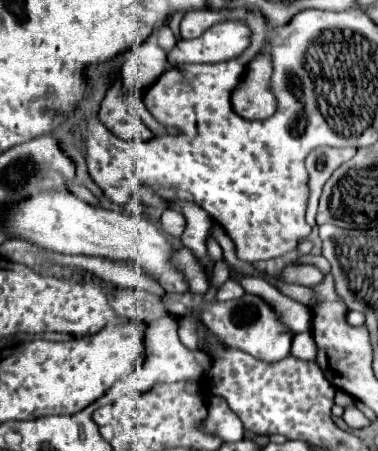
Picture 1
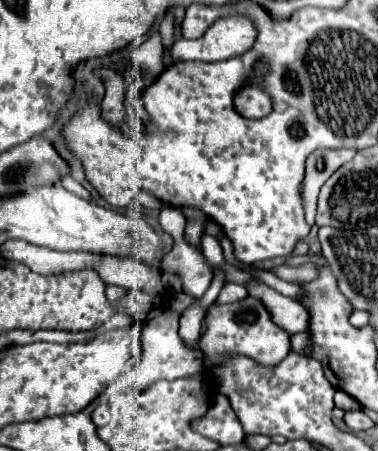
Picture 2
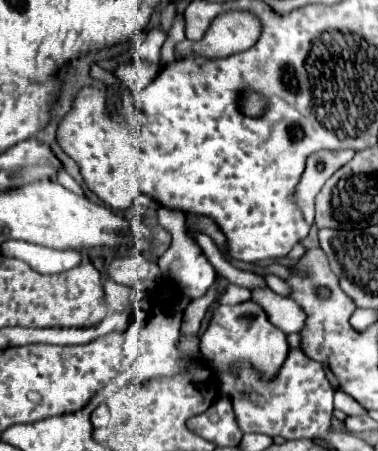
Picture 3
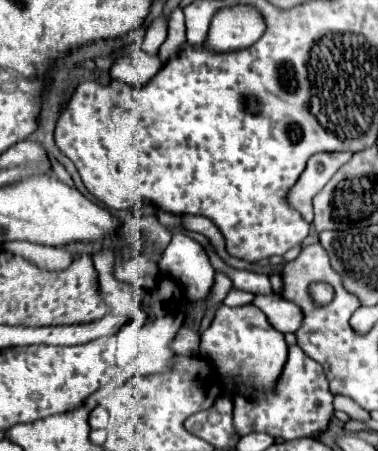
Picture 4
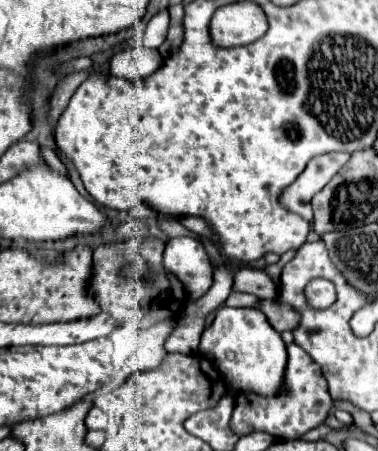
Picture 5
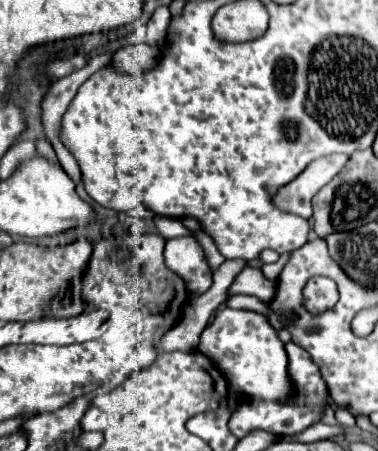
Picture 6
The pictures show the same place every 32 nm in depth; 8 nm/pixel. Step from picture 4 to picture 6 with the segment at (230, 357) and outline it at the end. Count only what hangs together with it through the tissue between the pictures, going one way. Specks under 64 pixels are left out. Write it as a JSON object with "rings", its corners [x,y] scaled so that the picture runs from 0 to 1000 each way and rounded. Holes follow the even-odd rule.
{"rings":[[[603,678],[582,683],[566,714],[534,736],[524,776],[582,816],[619,869],[656,869],[661,878],[698,887],[751,887],[772,878],[751,758],[709,718],[704,701],[683,701],[683,692],[619,687]]]}

